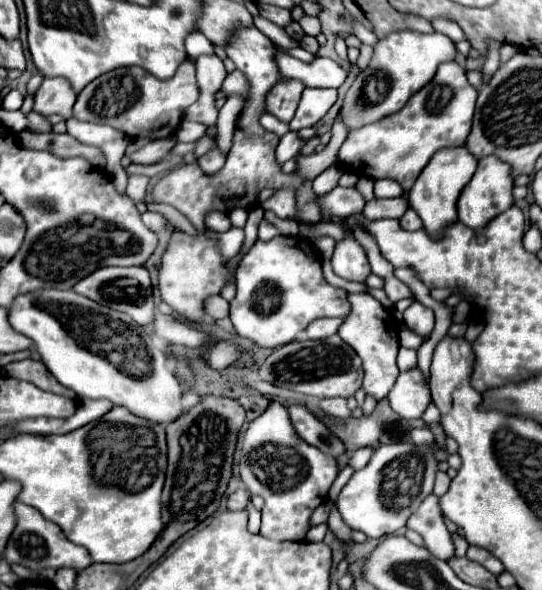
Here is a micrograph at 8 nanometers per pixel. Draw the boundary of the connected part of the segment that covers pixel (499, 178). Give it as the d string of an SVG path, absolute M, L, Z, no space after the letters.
M495 155L481 157L473 179L463 187L463 191L459 195L459 201L457 201L459 221L465 223L471 229L485 227L485 223L489 223L495 215L499 215L501 211L505 211L505 209L509 209L513 205L511 189L513 189L513 177L511 177L509 163L497 159Z

